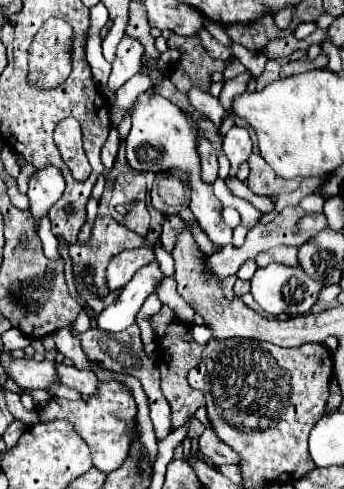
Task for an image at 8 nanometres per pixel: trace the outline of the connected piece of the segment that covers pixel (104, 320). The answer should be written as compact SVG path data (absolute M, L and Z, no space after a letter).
M151 261L149 265L141 267L133 279L125 285L117 301L109 307L105 307L99 313L99 329L121 333L129 325L135 323L135 315L139 313L145 299L157 291L159 283L165 279L165 275L159 269L157 261Z

